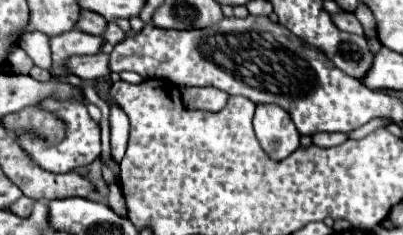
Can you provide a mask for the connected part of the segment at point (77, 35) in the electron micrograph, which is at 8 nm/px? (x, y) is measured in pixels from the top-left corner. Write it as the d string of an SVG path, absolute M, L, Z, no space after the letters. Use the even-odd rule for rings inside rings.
M76 29L50 37L54 77L66 75L66 69L62 67L66 63L66 59L70 59L72 55L98 53L102 45L104 45L102 37L92 37L92 35L84 33L84 31L76 31Z

